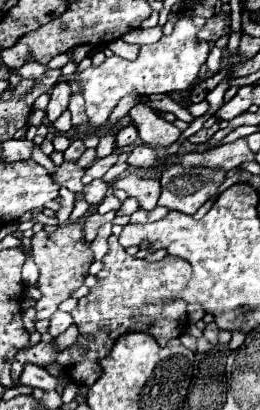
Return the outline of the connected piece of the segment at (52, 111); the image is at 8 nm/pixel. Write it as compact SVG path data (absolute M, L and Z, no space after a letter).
M62 78L62 80L56 84L56 88L52 90L52 94L50 94L50 104L48 104L48 108L46 108L46 116L48 116L50 122L54 122L54 120L68 108L70 94L72 94L70 82Z

